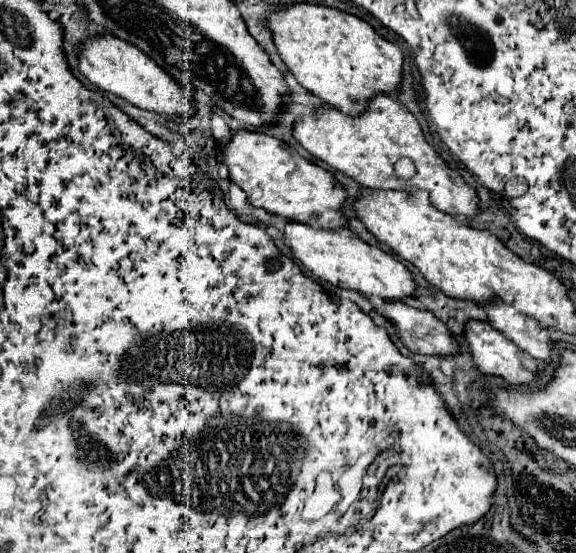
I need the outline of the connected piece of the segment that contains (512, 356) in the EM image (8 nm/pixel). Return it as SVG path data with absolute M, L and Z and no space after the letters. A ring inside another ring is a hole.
M467 321L465 339L471 347L471 355L473 355L475 365L487 375L495 375L495 377L505 379L509 385L529 385L545 369L543 361L533 359L529 353L519 349L513 341L509 341L505 335L501 335L497 329L493 329L489 323Z

